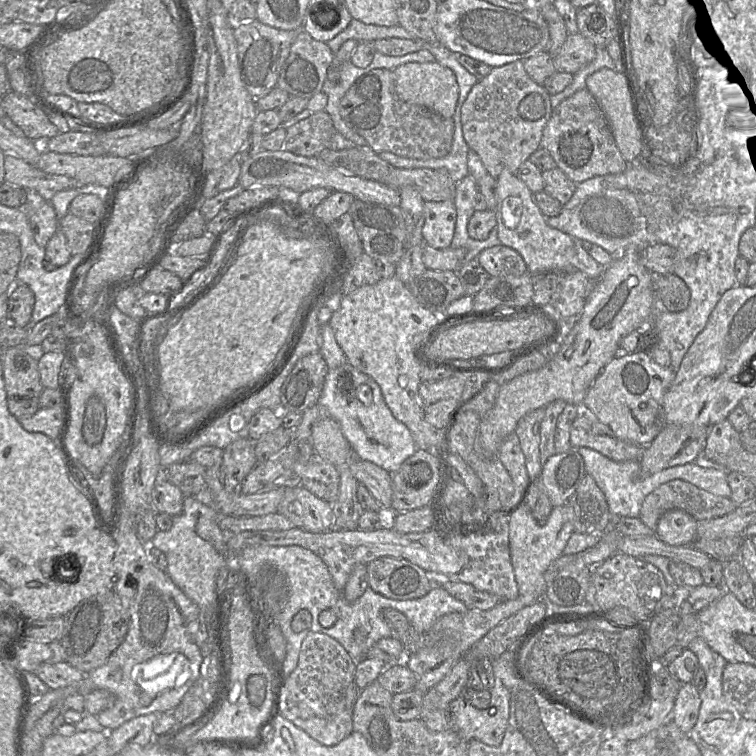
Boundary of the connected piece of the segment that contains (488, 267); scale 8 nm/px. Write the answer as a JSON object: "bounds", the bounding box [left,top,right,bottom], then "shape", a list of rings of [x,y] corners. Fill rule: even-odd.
{"bounds":[477,244,528,277],"shape":[[[502,244],[483,250],[477,260],[492,277],[518,277],[528,272],[527,265],[519,253]]]}

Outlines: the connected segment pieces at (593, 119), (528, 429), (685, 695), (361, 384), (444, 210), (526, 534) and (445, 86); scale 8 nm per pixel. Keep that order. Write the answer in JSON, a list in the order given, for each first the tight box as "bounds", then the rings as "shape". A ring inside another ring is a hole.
[{"bounds":[540,88,629,184],"shape":[[[586,88],[576,91],[552,109],[540,147],[549,152],[556,167],[575,184],[595,176],[619,174],[629,165],[615,143],[600,106]]]},{"bounds":[514,407,545,481],"shape":[[[545,407],[535,409],[523,416],[517,423],[514,433],[517,435],[525,456],[529,479],[534,481],[534,475],[542,473],[539,458],[540,427],[545,415]]]},{"bounds":[671,683,700,734],"shape":[[[683,683],[671,712],[671,720],[684,733],[690,734],[697,721],[700,704],[700,693],[693,683]]]},{"bounds":[318,362,418,473],"shape":[[[348,362],[328,369],[318,404],[322,415],[328,415],[339,423],[356,457],[370,461],[389,473],[395,472],[418,449],[408,427],[397,420],[388,408],[379,385]]]},{"bounds":[423,201,457,249],"shape":[[[454,201],[425,202],[423,212],[425,244],[435,249],[450,247],[457,219]]]},{"bounds":[509,504,575,595],"shape":[[[524,504],[509,514],[509,549],[519,595],[541,591],[546,570],[563,554],[569,538],[575,532],[574,520],[574,511],[569,504],[553,507],[544,525],[536,522],[532,511]]]},{"bounds":[393,61,459,118],"shape":[[[436,61],[410,62],[393,70],[395,92],[404,102],[424,106],[444,118],[451,118],[459,97],[459,86],[454,72]]]}]

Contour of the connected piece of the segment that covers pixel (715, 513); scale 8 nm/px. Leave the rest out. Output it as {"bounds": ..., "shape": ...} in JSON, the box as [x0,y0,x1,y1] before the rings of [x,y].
{"bounds":[639,480,736,532],"shape":[[[673,480],[646,496],[639,518],[656,532],[658,520],[670,510],[684,511],[701,521],[727,515],[736,508],[730,498],[716,496],[685,481]]]}

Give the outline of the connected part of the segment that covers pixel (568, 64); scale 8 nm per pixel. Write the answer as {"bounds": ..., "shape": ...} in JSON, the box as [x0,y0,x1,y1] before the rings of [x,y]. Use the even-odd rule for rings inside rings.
{"bounds":[553,32,596,74],"shape":[[[579,32],[568,34],[559,53],[553,58],[556,72],[574,74],[586,67],[596,55],[596,46]]]}

